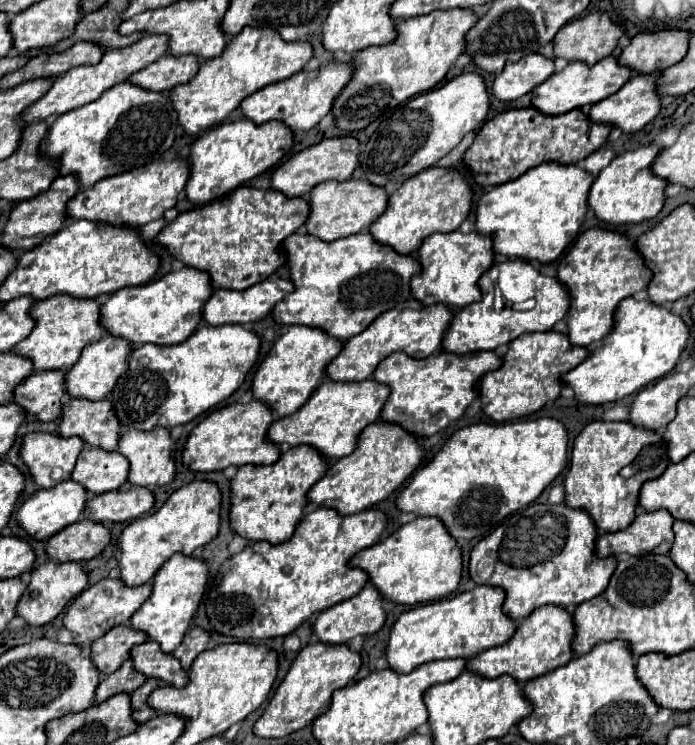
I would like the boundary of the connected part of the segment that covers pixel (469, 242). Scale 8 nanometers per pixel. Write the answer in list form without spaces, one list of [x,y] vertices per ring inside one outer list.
[[[459,230],[447,234],[435,232],[427,238],[427,242],[423,242],[417,256],[423,266],[423,272],[421,276],[415,276],[415,280],[411,280],[413,296],[421,300],[425,306],[439,302],[451,308],[463,308],[471,302],[479,302],[483,296],[477,282],[481,274],[493,266],[493,236],[483,236],[479,232],[463,234]]]

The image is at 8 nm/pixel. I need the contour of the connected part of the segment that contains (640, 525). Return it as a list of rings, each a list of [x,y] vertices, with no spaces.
[[[667,510],[641,512],[631,528],[613,534],[601,534],[597,540],[597,556],[607,558],[623,552],[633,556],[639,556],[643,552],[667,554],[675,540],[673,524],[675,518]]]

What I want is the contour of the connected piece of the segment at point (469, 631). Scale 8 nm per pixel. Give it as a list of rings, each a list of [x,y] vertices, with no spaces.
[[[477,586],[471,592],[461,592],[461,594],[455,594],[451,598],[431,602],[425,606],[417,606],[409,612],[403,612],[391,628],[391,636],[389,636],[389,644],[387,644],[387,652],[385,652],[389,666],[395,672],[407,674],[425,662],[443,660],[443,658],[465,658],[465,660],[469,660],[469,658],[473,658],[473,656],[477,656],[489,648],[505,644],[515,634],[517,626],[509,618],[509,614],[503,610],[503,602],[505,602],[505,590],[503,588]]]

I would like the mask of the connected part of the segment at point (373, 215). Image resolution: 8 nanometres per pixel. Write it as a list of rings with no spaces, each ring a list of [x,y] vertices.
[[[329,180],[323,184],[317,184],[309,196],[311,204],[311,214],[307,220],[307,232],[313,236],[319,236],[321,240],[335,240],[335,238],[345,238],[357,232],[363,232],[375,222],[381,212],[387,210],[387,192],[385,188],[373,186],[367,180]]]

